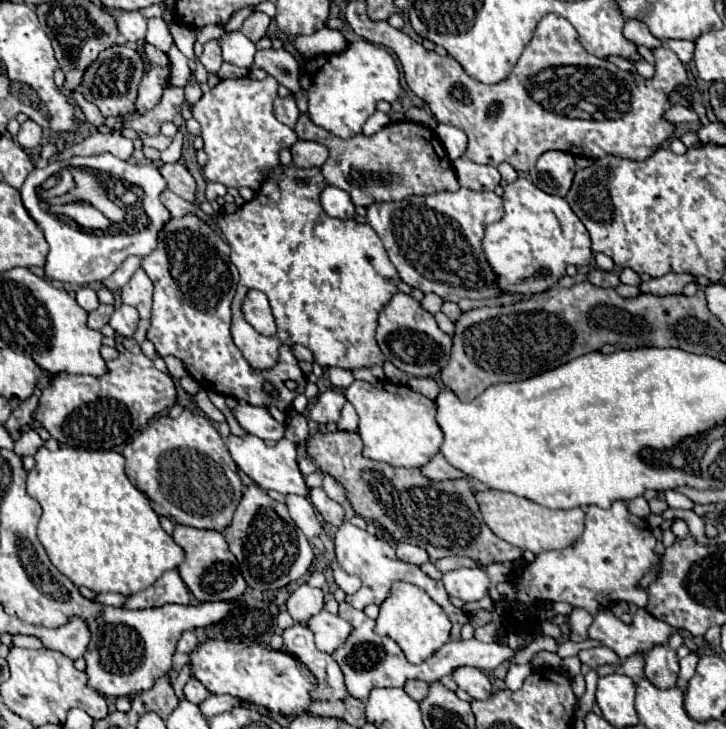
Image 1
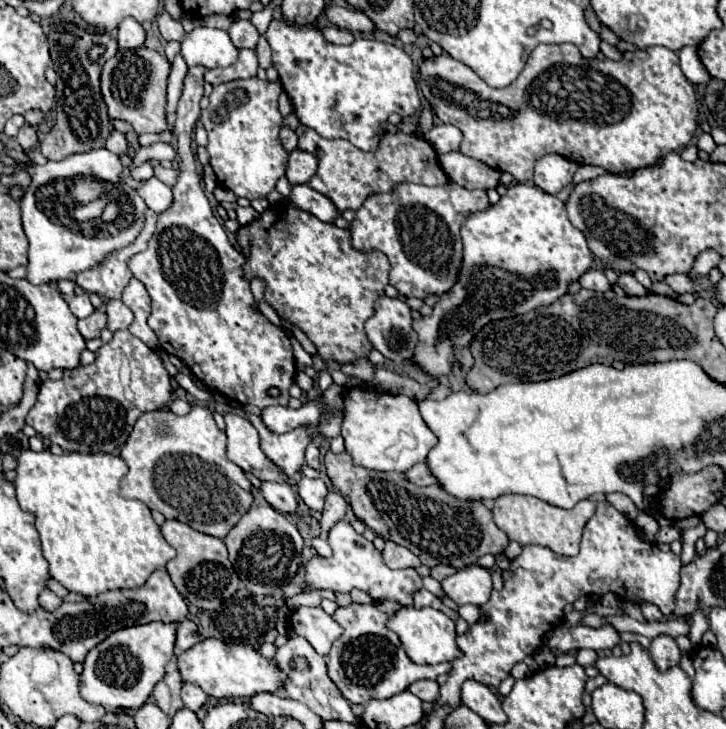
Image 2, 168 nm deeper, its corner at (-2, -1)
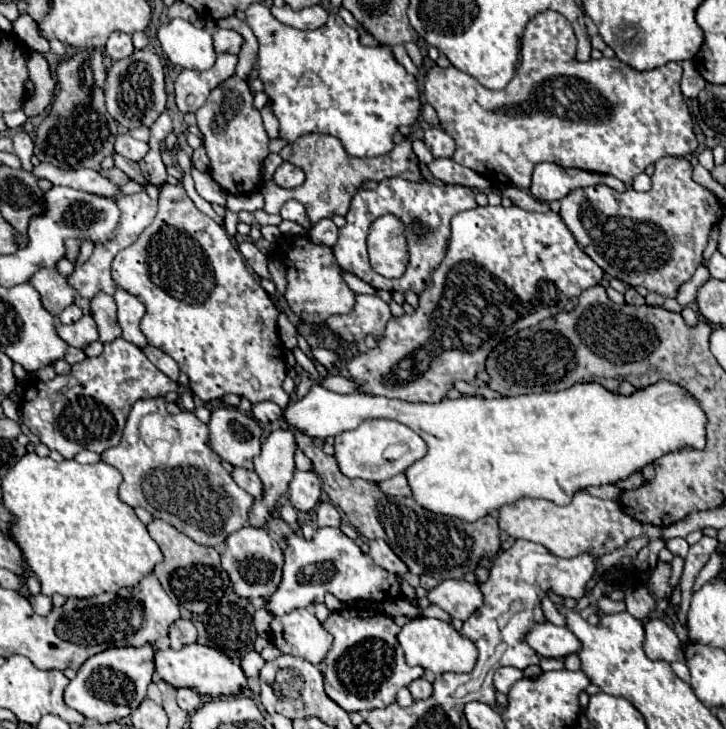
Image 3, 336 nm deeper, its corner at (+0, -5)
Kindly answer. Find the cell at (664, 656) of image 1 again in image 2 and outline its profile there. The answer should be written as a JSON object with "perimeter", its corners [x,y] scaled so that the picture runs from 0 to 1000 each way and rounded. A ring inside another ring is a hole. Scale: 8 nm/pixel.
{"perimeter":[[[923,872],[901,875],[893,894],[909,922],[917,922],[917,916],[926,916],[937,908],[937,892],[934,892],[928,875],[923,875]]]}

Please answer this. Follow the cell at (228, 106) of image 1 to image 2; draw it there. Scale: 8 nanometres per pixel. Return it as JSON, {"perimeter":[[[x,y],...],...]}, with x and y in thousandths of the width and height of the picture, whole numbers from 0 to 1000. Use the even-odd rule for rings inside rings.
{"perimeter":[[[320,110],[295,118],[287,148],[278,151],[275,165],[287,181],[289,228],[309,258],[317,258],[325,269],[350,274],[366,272],[386,241],[394,236],[397,209],[386,195],[388,159],[383,151],[383,132],[388,126],[386,110]]]}

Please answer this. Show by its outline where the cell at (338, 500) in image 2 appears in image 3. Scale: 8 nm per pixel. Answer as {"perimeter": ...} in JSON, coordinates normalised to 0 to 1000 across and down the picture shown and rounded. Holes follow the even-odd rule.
{"perimeter":[[[444,689],[444,691],[438,691],[438,700],[435,700],[435,716],[438,716],[438,722],[466,724],[468,722],[468,702],[463,700],[463,694]]]}

